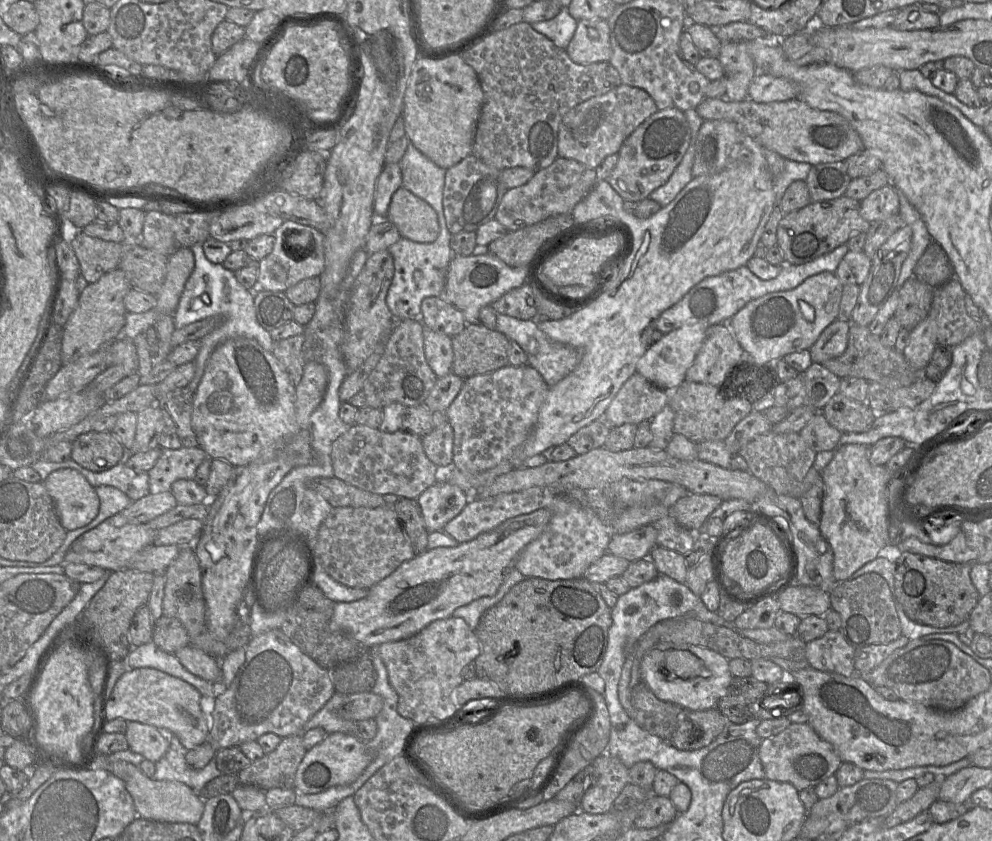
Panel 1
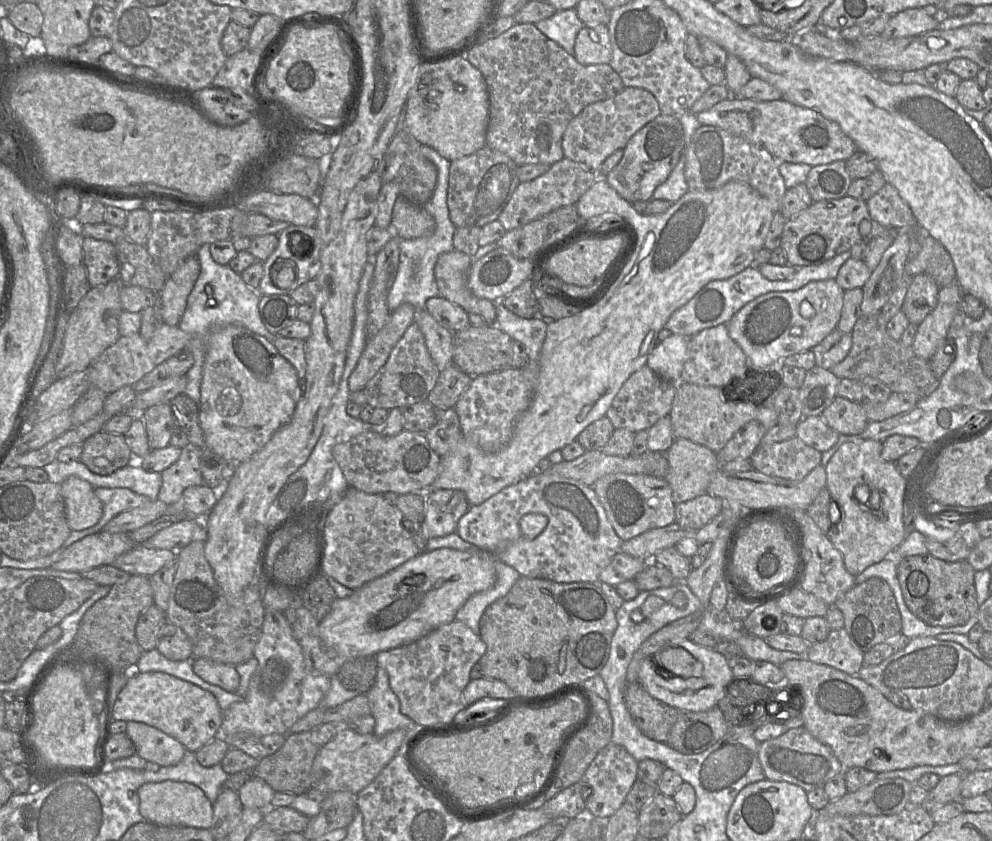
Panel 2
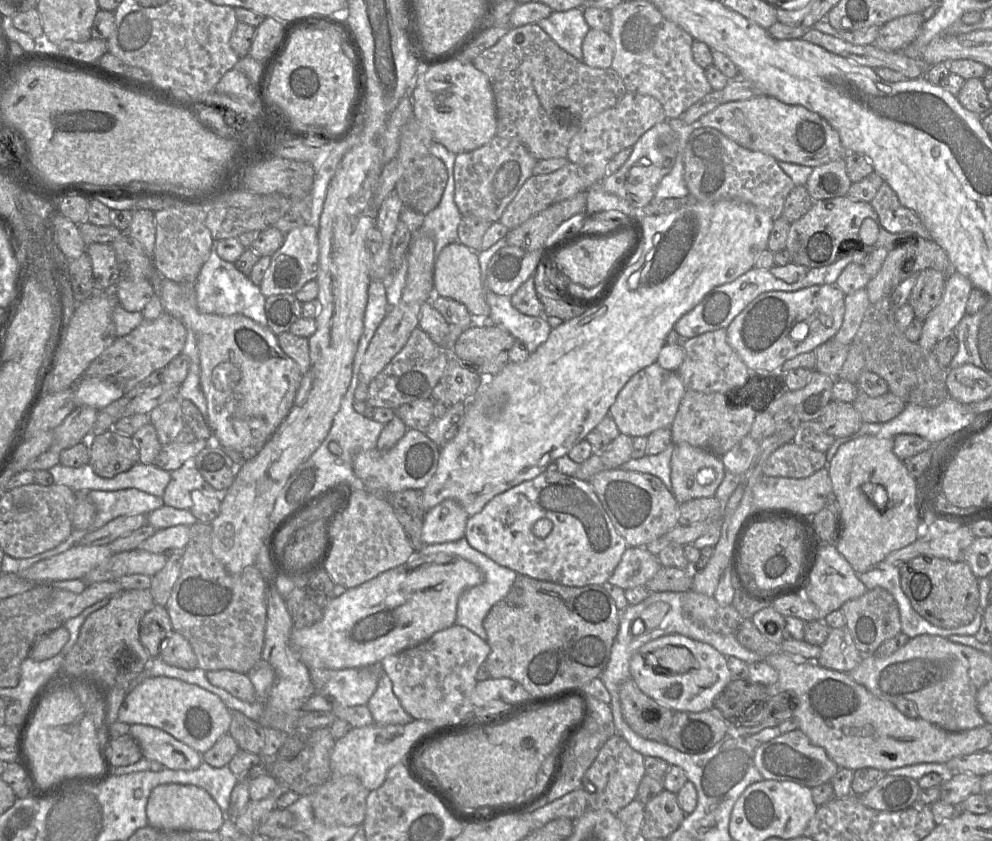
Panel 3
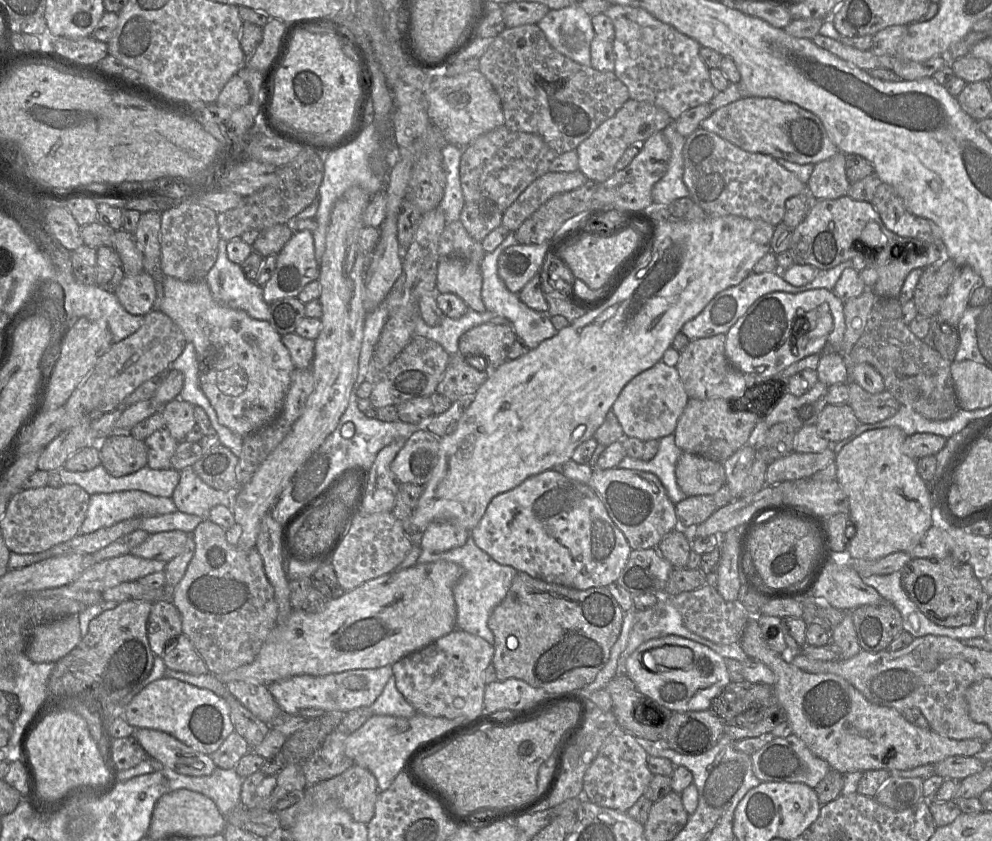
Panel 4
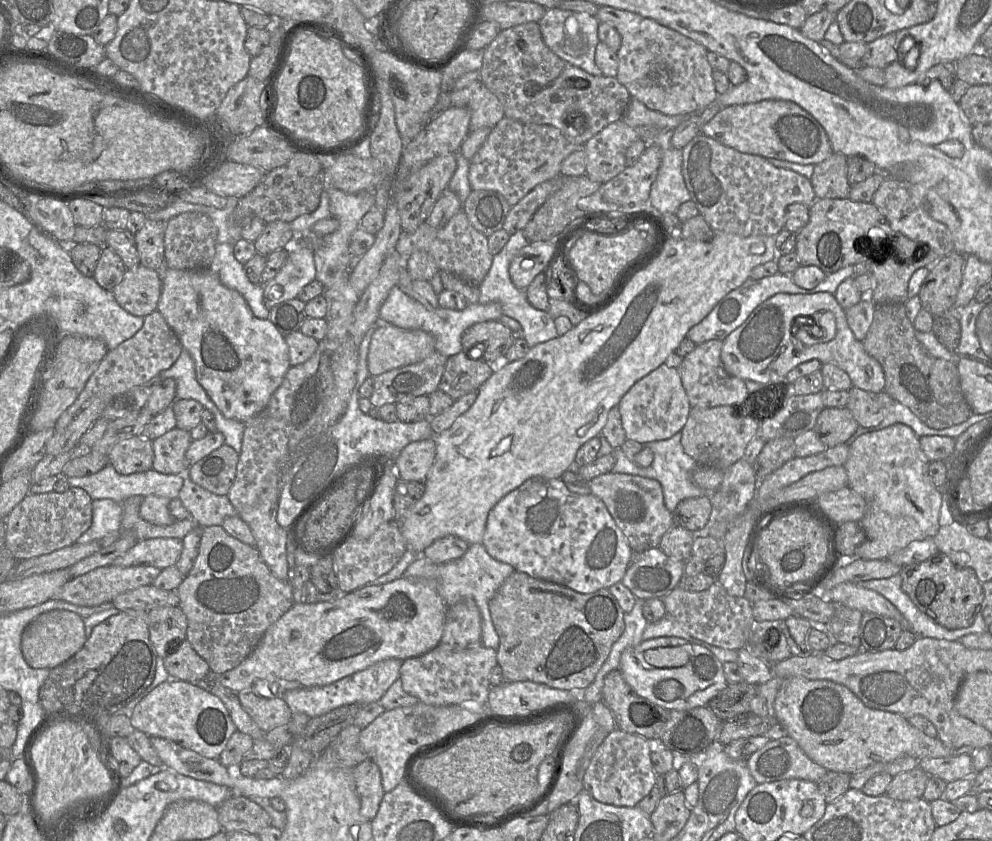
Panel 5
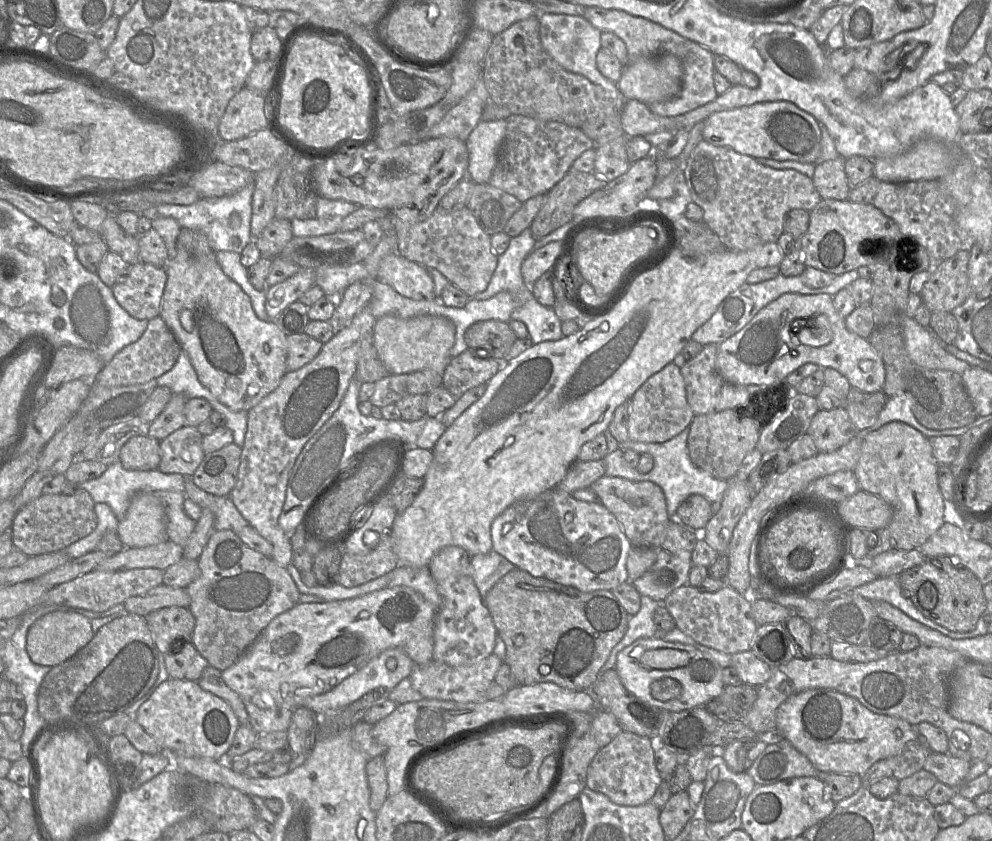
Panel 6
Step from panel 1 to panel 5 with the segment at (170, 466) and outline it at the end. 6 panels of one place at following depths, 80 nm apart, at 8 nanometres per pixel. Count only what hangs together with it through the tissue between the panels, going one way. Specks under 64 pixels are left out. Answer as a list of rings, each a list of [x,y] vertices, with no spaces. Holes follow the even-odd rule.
[[[188,470],[180,472],[179,475],[183,476],[184,481],[178,499],[197,526],[219,526],[225,518],[238,515],[227,495],[216,495],[195,484],[190,479]]]

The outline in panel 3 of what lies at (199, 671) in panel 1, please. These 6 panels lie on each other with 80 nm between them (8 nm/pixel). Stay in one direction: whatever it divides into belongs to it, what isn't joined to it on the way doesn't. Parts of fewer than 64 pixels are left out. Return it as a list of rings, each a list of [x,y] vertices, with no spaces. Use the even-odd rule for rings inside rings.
[[[223,669],[206,671],[206,677],[212,685],[226,690],[240,700],[251,703],[258,700],[247,674]]]

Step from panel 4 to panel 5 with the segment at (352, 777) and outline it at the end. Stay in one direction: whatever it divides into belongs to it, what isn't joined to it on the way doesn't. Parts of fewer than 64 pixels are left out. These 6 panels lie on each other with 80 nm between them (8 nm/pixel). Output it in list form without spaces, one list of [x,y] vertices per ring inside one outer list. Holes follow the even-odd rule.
[[[367,759],[352,769],[352,776],[360,799],[360,814],[372,821],[385,794],[380,768],[374,761]]]

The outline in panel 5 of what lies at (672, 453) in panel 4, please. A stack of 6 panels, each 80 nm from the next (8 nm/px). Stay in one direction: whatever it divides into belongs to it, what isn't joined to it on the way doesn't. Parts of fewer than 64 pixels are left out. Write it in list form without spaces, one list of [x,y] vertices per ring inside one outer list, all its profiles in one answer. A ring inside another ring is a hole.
[[[676,433],[667,440],[653,441],[643,445],[650,448],[654,454],[653,463],[649,467],[640,467],[630,461],[619,449],[614,450],[615,464],[611,472],[642,476],[658,481],[663,490],[664,504],[670,512],[674,512],[677,505],[684,499],[709,495],[714,492],[705,492],[692,481],[692,472],[697,467],[697,462],[685,453],[681,444],[682,434]]]

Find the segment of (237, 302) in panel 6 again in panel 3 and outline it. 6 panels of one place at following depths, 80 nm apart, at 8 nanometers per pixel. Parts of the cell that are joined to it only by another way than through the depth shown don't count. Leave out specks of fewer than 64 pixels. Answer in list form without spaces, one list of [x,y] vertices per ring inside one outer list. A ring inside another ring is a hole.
[[[164,278],[161,301],[164,313],[180,320],[196,336],[200,384],[207,402],[207,424],[213,434],[212,442],[223,449],[233,449],[240,453],[246,449],[263,448],[294,405],[302,381],[298,365],[284,353],[277,336],[268,326],[261,326],[241,314],[223,316],[200,312],[196,304],[194,283],[176,283]]]

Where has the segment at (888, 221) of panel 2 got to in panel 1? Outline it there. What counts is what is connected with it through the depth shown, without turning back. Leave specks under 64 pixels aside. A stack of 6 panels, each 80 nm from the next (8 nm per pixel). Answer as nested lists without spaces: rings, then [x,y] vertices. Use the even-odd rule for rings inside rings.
[[[892,184],[873,191],[860,203],[860,215],[869,223],[899,214],[899,197]]]

